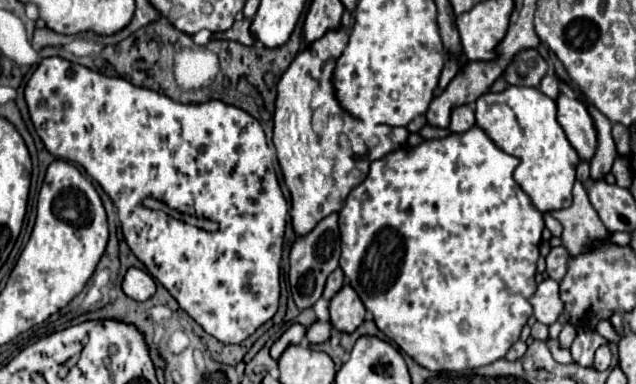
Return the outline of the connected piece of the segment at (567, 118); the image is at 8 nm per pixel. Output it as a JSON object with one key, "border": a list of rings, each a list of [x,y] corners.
{"border":[[[561,93],[557,99],[557,119],[579,159],[591,161],[597,147],[597,131],[587,105],[569,93]]]}

